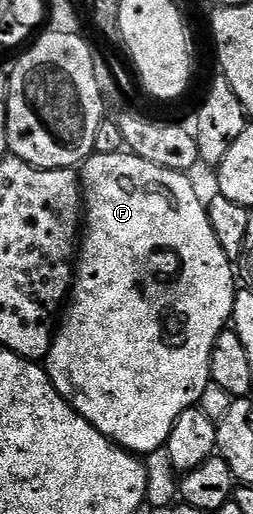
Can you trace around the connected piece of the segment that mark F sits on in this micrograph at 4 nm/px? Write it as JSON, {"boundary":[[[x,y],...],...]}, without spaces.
{"boundary":[[[126,150],[113,154],[95,152],[81,165],[81,200],[85,205],[85,227],[77,248],[77,267],[73,272],[69,303],[66,305],[61,327],[54,333],[51,348],[45,357],[45,367],[53,386],[67,399],[67,403],[80,416],[84,416],[102,436],[107,436],[113,443],[120,448],[126,448],[132,454],[148,454],[164,447],[175,425],[175,419],[186,408],[198,405],[211,383],[213,342],[217,342],[217,338],[228,327],[235,310],[237,272],[236,269],[235,272],[231,269],[234,268],[233,262],[227,257],[225,250],[221,250],[217,234],[213,234],[204,197],[199,197],[191,178],[186,172],[174,172],[165,170],[165,166],[153,166],[153,162],[145,162],[145,158]]]}

